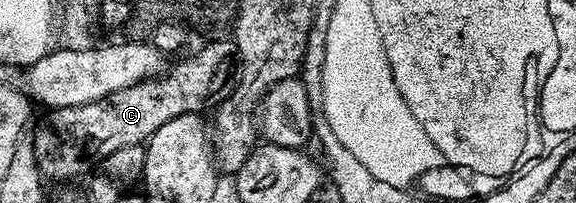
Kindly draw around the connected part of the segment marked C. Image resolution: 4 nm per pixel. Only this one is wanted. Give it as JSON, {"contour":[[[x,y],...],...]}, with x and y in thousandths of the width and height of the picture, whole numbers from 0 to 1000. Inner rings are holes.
{"contour":[[[361,202],[352,222],[356,232],[342,271],[333,271],[328,291],[319,291],[314,310],[302,315],[300,330],[297,315],[290,345],[262,389],[248,389],[245,409],[234,409],[219,438],[205,438],[181,488],[151,507],[141,527],[95,532],[85,562],[90,567],[83,586],[85,631],[76,626],[64,665],[59,665],[59,798],[68,857],[78,887],[125,882],[130,862],[139,862],[146,842],[146,783],[139,764],[125,764],[130,744],[148,744],[153,764],[167,764],[165,773],[198,764],[205,734],[255,709],[257,680],[274,635],[281,635],[281,616],[288,616],[288,596],[302,596],[302,576],[354,557],[359,527],[363,537],[380,527],[385,493],[398,488],[403,468],[406,424],[406,232],[396,202]],[[89,640],[97,660],[97,685],[104,700],[106,734],[118,764],[90,764]]]}

